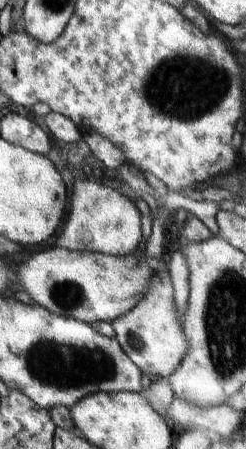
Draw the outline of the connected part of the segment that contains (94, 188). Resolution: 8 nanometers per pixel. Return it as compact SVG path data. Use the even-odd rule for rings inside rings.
M77 177L73 183L71 213L63 231L57 235L55 246L69 251L93 251L115 257L134 255L137 248L144 243L141 218L142 214L137 210L134 201L123 193L105 187L92 178Z

